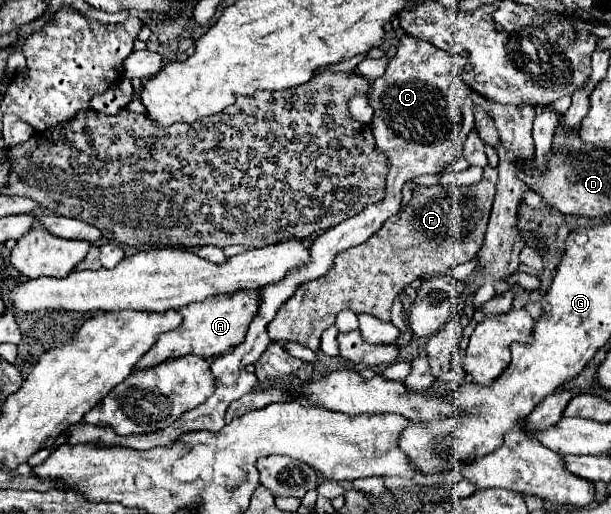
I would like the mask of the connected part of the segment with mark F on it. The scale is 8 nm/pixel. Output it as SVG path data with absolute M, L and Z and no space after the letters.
M484 167L484 179L470 187L418 187L410 203L386 219L382 229L366 243L338 253L334 267L326 275L298 287L268 325L270 339L294 341L318 351L322 331L334 325L336 313L342 309L354 313L366 311L382 321L390 321L390 309L400 289L408 287L414 279L438 275L470 261L482 247L496 193L496 179L498 171Z

